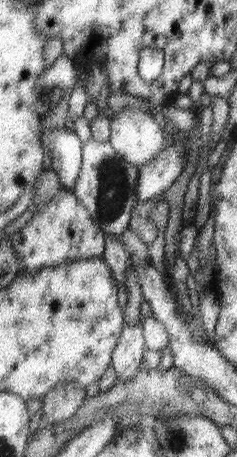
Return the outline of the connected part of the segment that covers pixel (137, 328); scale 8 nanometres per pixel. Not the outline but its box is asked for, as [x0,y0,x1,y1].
[112,320,148,380]

